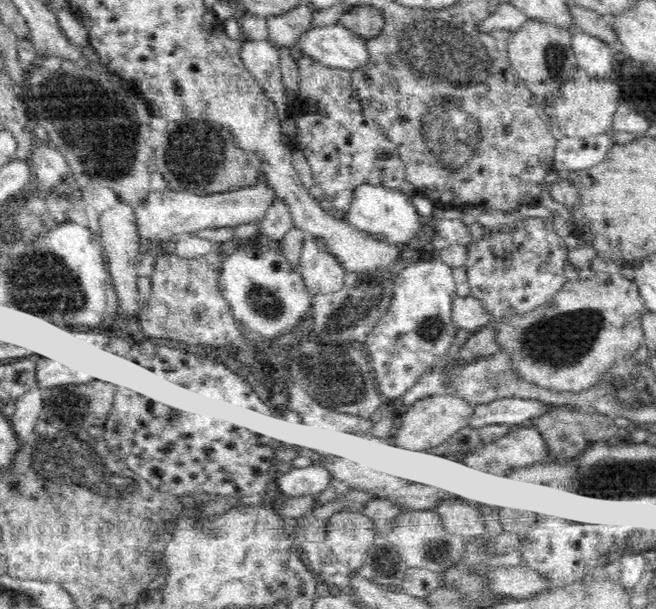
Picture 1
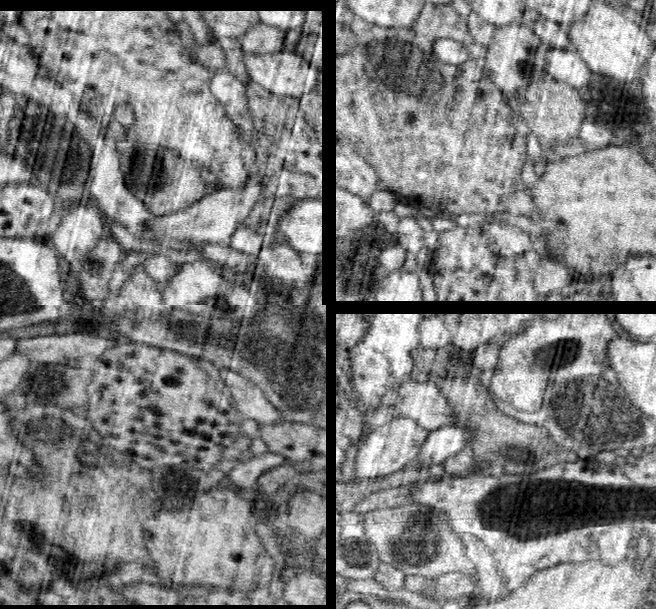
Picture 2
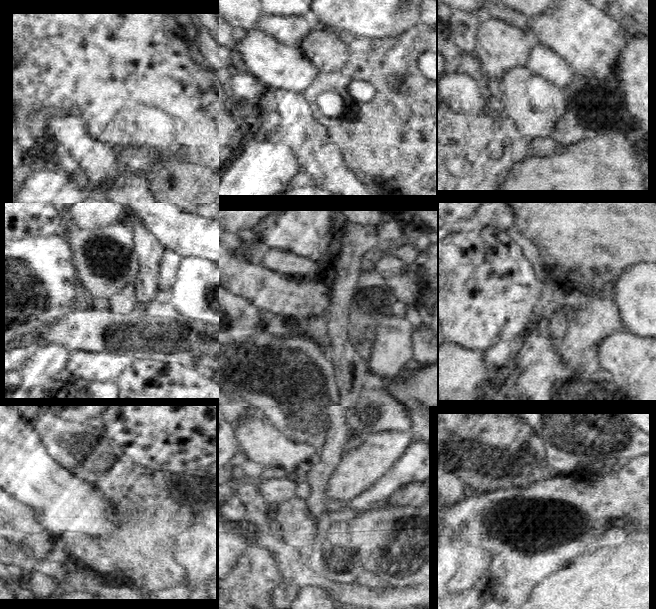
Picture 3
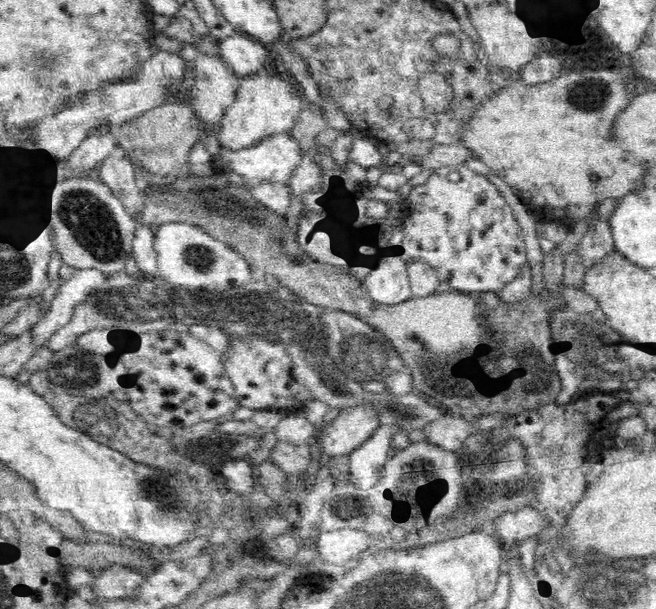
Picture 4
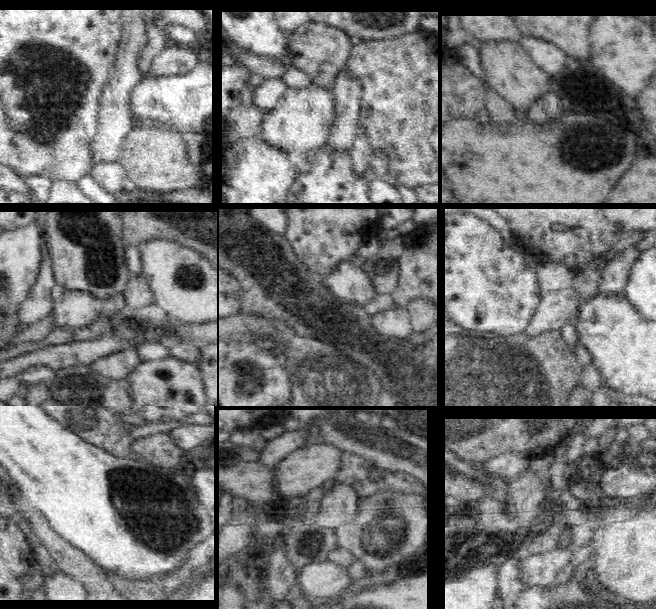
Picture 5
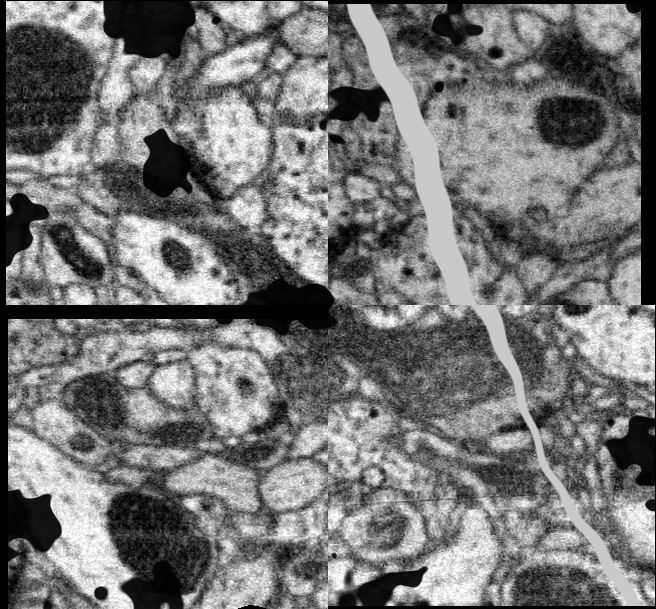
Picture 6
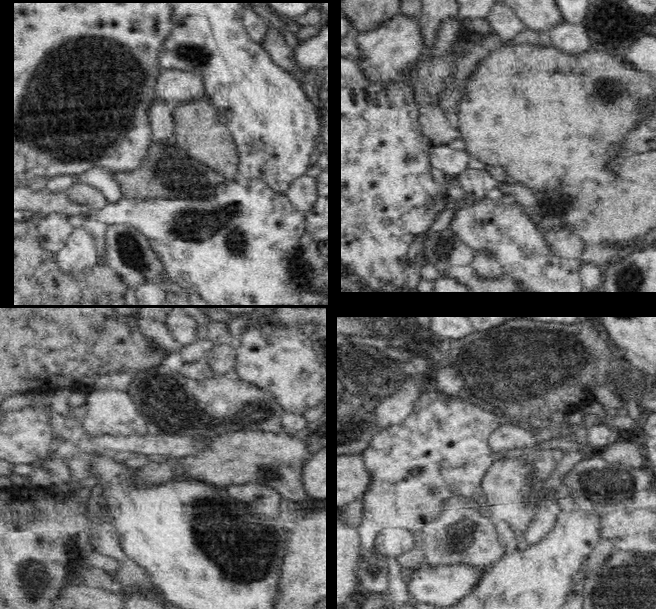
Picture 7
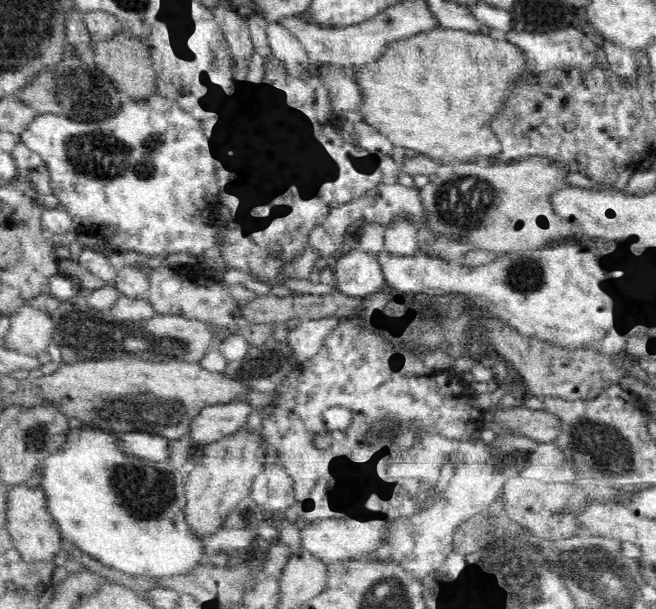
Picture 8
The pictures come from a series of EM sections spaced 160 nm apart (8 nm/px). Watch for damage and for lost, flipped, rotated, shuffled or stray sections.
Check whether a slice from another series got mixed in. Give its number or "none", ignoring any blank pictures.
none

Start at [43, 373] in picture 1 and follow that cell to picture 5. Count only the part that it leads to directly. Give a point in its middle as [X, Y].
[120, 365]

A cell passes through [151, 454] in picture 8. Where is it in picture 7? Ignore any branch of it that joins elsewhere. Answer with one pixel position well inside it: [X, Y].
[264, 500]

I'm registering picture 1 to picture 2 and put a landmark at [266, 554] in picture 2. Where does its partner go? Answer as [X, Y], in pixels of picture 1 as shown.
[298, 569]

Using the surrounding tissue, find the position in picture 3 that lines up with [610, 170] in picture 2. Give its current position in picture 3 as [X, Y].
[599, 180]

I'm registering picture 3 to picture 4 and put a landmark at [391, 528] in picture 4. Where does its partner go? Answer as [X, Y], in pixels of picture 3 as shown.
[372, 581]

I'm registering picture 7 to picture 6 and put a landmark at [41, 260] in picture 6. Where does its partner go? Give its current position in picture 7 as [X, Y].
[112, 270]

